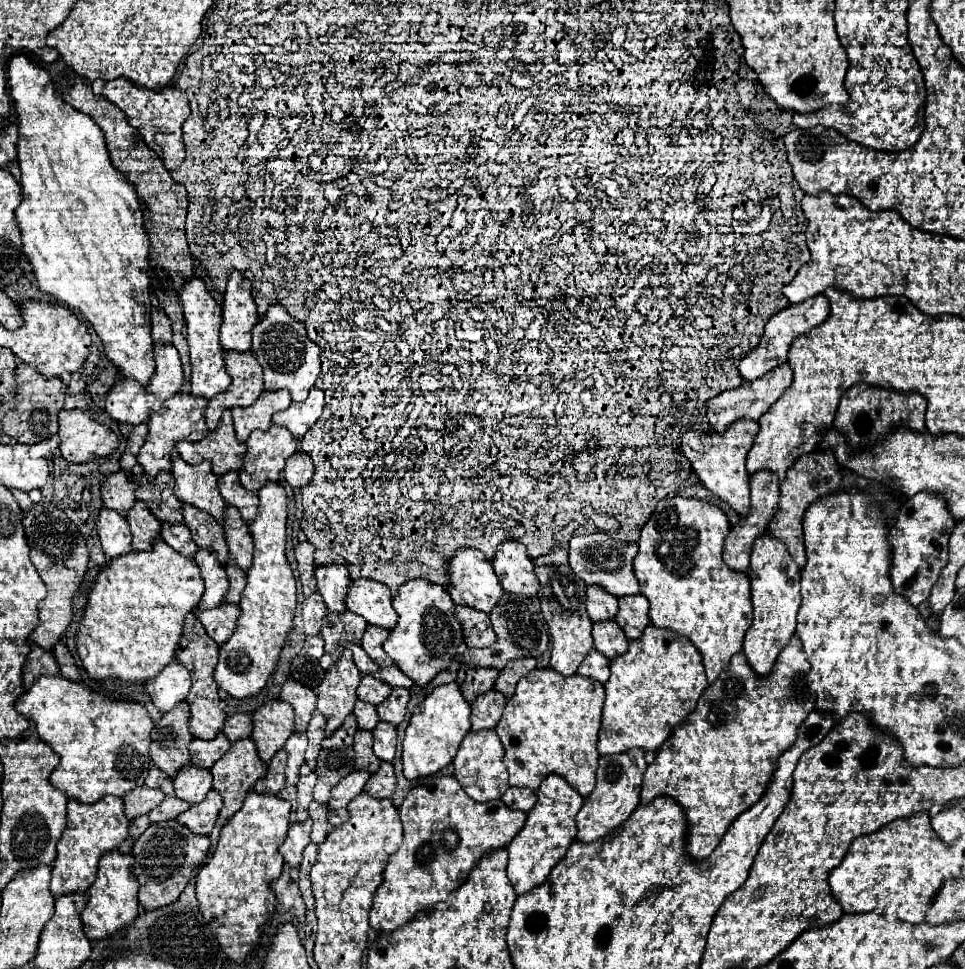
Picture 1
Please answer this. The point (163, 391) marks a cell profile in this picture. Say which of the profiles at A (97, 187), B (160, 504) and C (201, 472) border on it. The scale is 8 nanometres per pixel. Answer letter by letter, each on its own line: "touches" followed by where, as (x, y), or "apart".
A: touches (151, 376)
B: apart
C: apart

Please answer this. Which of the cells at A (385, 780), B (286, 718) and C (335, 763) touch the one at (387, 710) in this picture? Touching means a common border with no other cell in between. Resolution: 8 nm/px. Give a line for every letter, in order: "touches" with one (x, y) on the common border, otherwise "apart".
A: apart
B: apart
C: apart

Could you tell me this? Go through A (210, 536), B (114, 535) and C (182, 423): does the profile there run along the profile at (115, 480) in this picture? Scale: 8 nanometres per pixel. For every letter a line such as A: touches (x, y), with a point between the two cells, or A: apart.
A: apart
B: touches (114, 511)
C: touches (142, 468)

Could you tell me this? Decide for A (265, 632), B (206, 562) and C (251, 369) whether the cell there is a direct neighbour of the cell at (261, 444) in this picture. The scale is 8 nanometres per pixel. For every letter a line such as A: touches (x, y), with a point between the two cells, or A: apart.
A: touches (265, 483)
B: apart
C: apart

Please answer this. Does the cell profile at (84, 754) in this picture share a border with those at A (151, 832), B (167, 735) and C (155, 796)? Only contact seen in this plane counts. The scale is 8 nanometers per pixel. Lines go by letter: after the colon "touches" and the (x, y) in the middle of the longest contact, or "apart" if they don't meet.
A: apart
B: touches (149, 746)
C: touches (133, 789)

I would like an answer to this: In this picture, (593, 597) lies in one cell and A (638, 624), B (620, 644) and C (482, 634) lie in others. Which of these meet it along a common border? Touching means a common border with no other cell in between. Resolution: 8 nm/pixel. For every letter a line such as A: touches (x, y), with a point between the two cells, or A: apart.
A: touches (617, 609)
B: touches (605, 620)
C: apart

